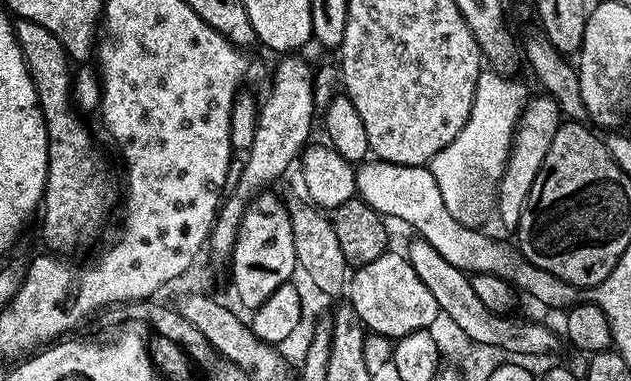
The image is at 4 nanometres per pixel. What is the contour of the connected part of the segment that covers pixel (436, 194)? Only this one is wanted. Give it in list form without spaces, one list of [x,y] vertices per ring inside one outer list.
[[[369,159],[362,162],[356,168],[355,175],[356,194],[362,201],[367,203],[369,207],[381,216],[387,219],[395,217],[397,220],[410,225],[411,228],[416,230],[415,233],[420,238],[426,240],[434,249],[437,249],[437,253],[439,253],[443,259],[468,274],[493,273],[512,285],[518,292],[522,294],[527,293],[537,299],[541,304],[551,309],[561,309],[560,311],[573,308],[576,304],[597,305],[600,297],[603,296],[603,287],[601,285],[583,288],[569,284],[566,280],[559,279],[557,276],[551,275],[550,272],[535,267],[535,265],[526,260],[520,253],[520,250],[514,248],[510,242],[507,244],[497,239],[494,240],[485,235],[483,233],[485,232],[484,230],[459,223],[459,221],[447,211],[447,205],[443,202],[443,195],[440,194],[439,185],[428,166],[393,164],[390,161]]]

